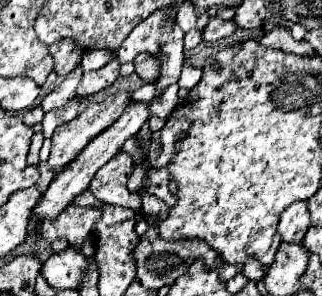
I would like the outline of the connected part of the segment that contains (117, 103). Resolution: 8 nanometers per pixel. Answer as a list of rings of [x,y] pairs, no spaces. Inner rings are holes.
[[[127,91],[113,93],[113,95],[109,95],[107,99],[103,99],[103,101],[99,101],[99,103],[91,103],[91,105],[89,105],[83,113],[79,113],[73,121],[69,121],[69,123],[65,123],[65,125],[59,125],[57,131],[53,133],[53,147],[51,147],[51,155],[49,155],[49,159],[47,159],[47,163],[49,163],[51,171],[53,171],[53,175],[61,173],[63,167],[65,167],[67,163],[71,163],[71,161],[79,155],[79,151],[81,151],[93,137],[97,137],[103,129],[107,129],[109,125],[113,125],[113,123],[117,121],[119,113],[123,113],[127,101],[131,101],[131,93],[127,93]]]

